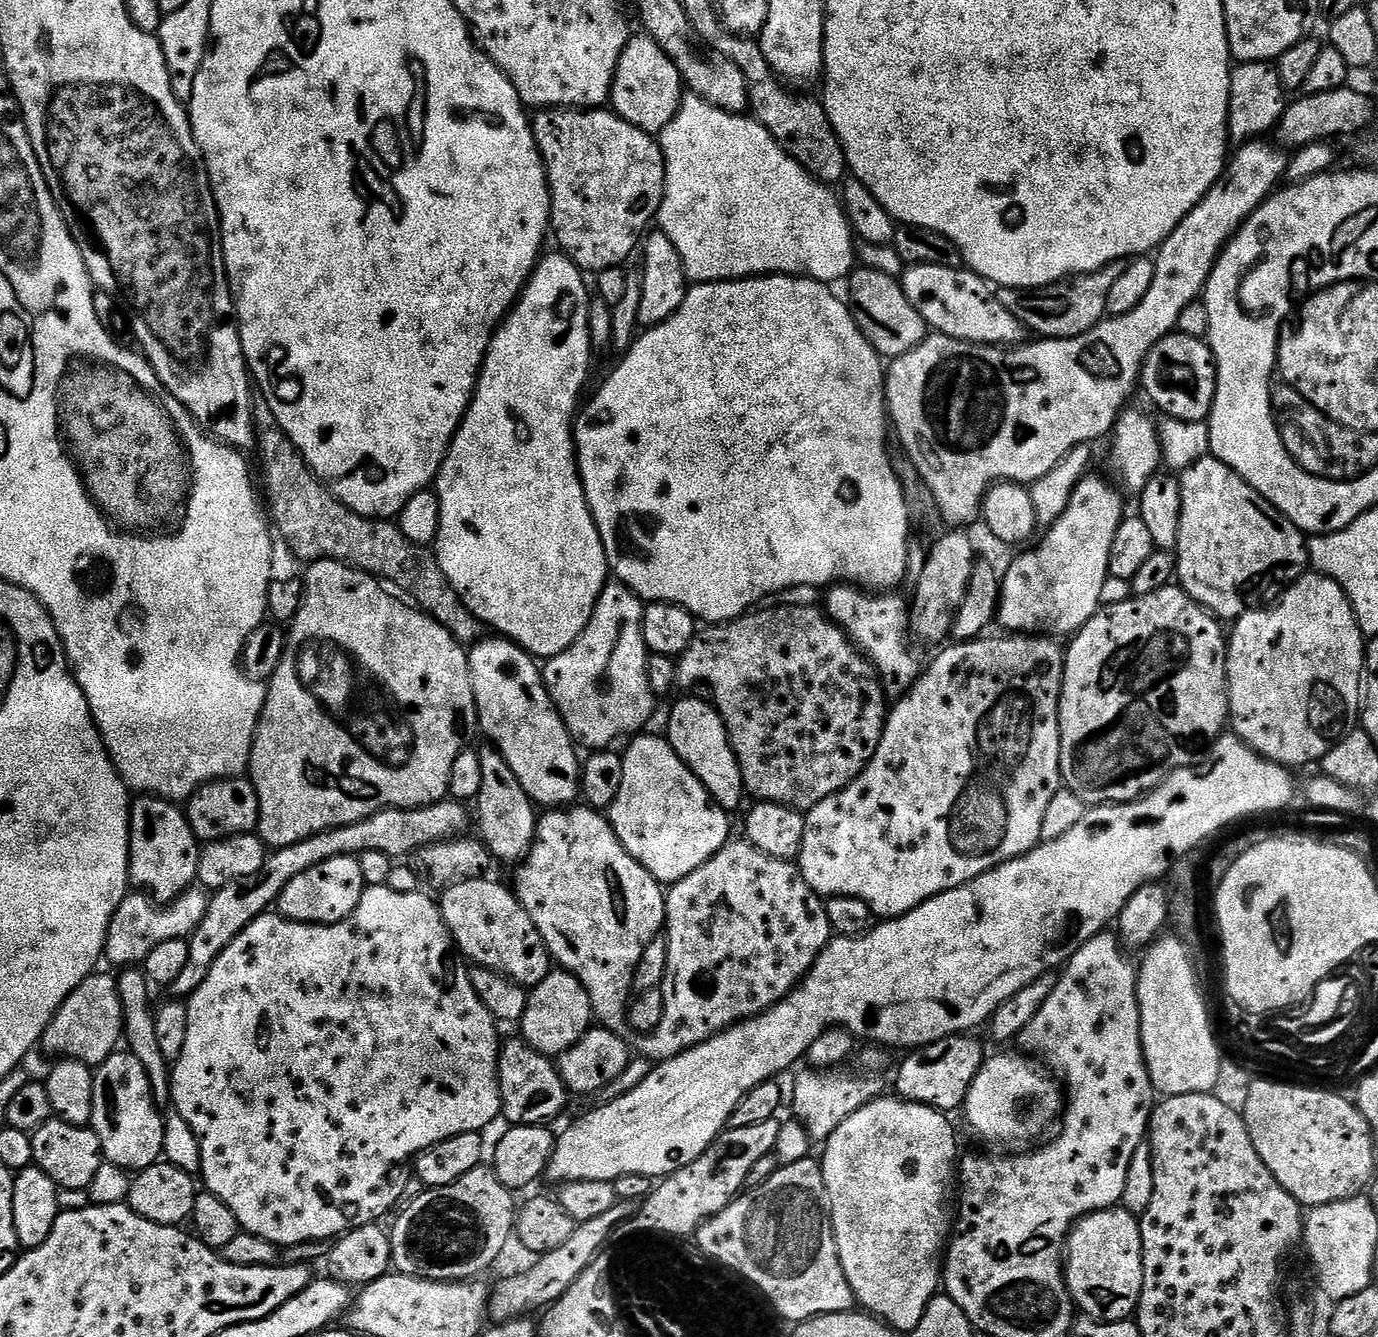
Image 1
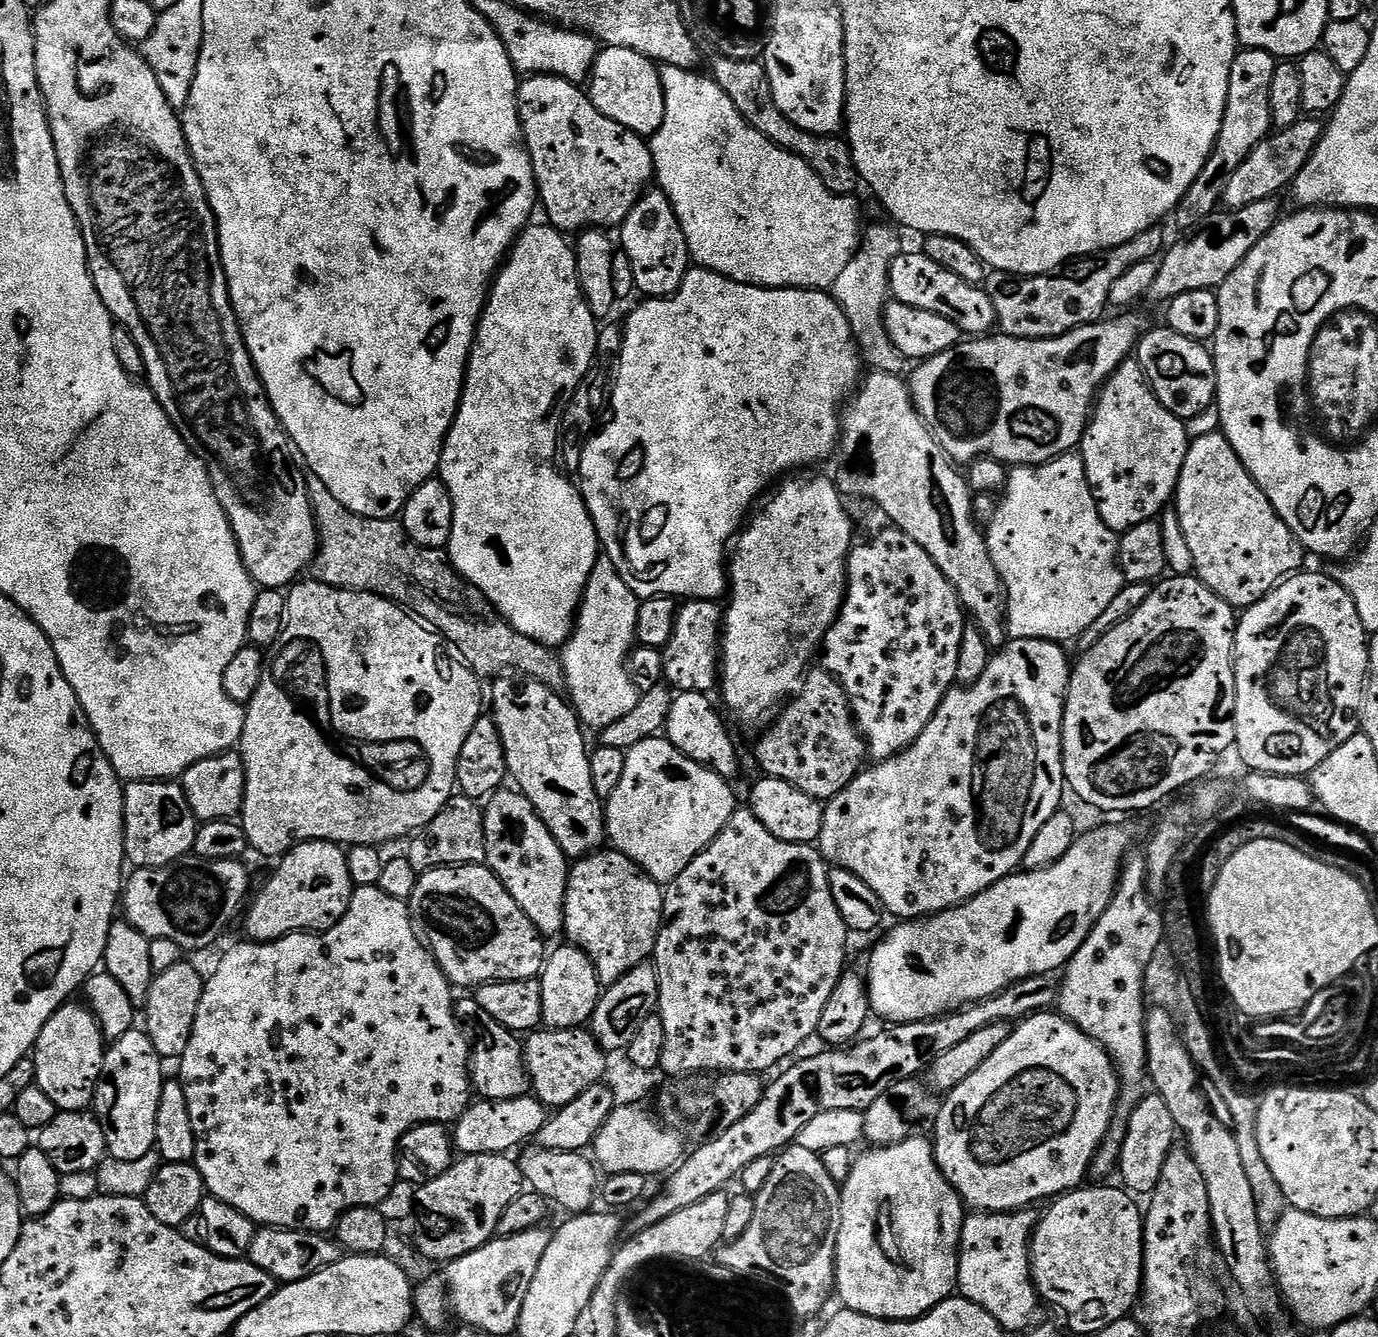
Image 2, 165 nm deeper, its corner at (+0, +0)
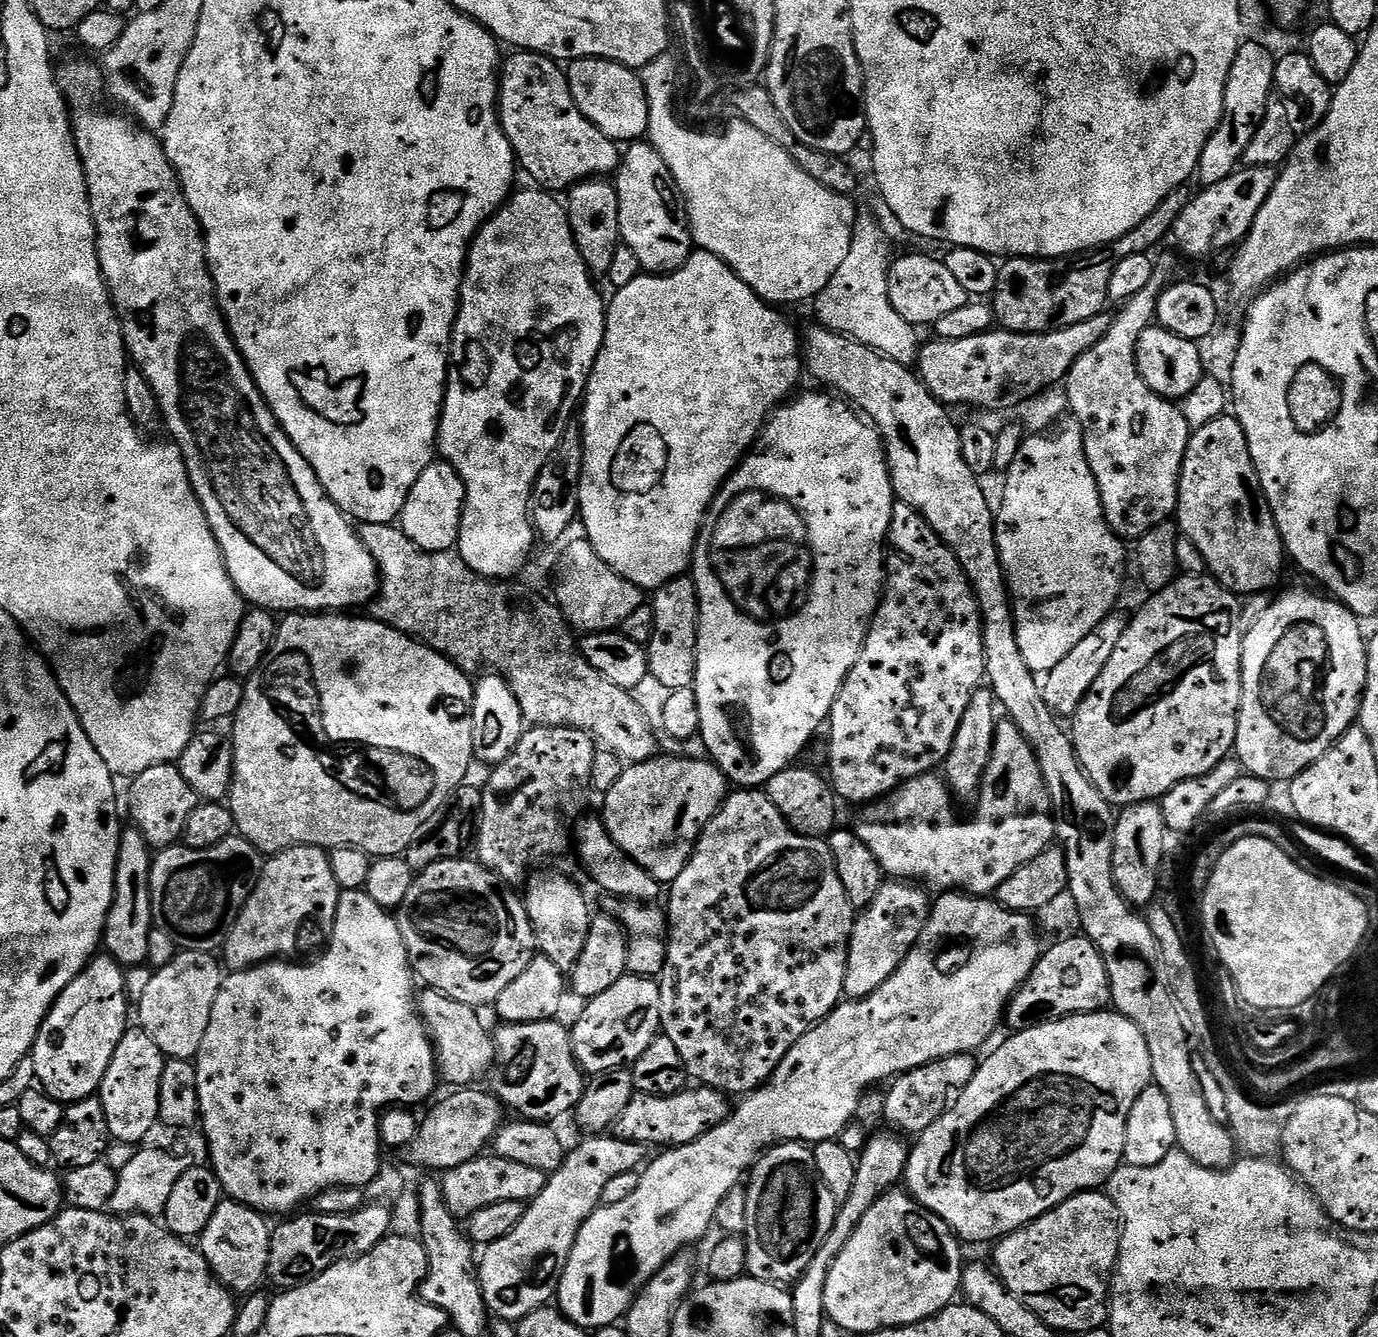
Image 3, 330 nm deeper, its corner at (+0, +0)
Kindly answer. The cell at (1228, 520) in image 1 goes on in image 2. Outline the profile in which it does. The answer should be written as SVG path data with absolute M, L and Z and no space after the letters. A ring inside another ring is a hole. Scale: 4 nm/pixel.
M1223 431L1208 433L1189 443L1185 464L1177 480L1174 511L1180 520L1182 534L1186 534L1186 546L1190 546L1195 575L1211 592L1221 596L1237 610L1256 604L1281 580L1288 579L1305 567L1306 549L1300 545L1286 522L1282 522L1252 475L1244 469L1243 462L1230 446Z

